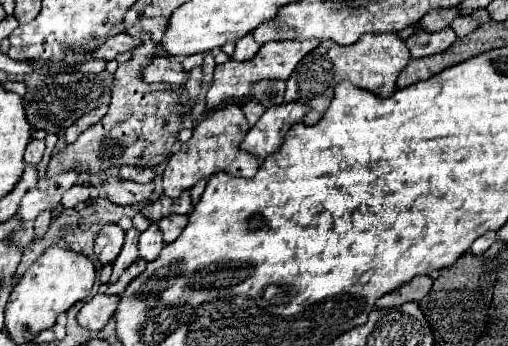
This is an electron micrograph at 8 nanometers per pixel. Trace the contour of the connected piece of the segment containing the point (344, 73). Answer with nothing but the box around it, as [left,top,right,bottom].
[285,33,411,123]

